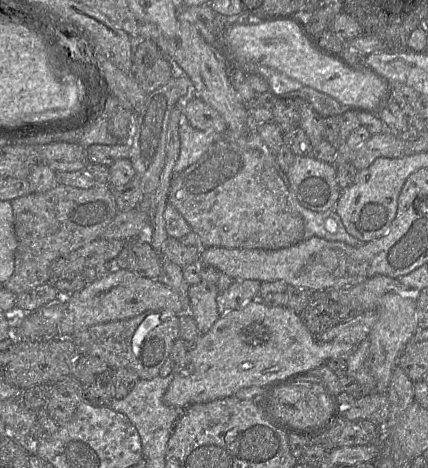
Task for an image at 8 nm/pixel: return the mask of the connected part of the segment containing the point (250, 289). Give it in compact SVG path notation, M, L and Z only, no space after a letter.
M234 280L223 292L219 292L216 298L220 315L242 307L244 304L258 299L261 286L258 280Z

